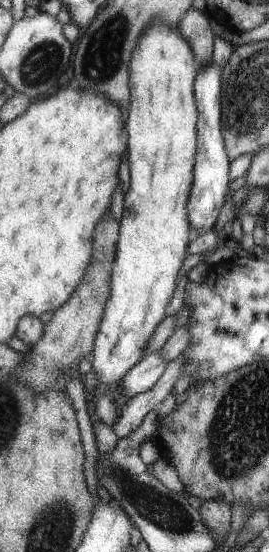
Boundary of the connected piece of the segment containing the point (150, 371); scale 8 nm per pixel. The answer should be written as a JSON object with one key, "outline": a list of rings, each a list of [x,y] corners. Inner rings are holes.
{"outline":[[[161,350],[143,356],[138,365],[123,377],[121,389],[127,397],[135,397],[144,391],[149,391],[159,381],[167,367],[168,361],[161,357]]]}

